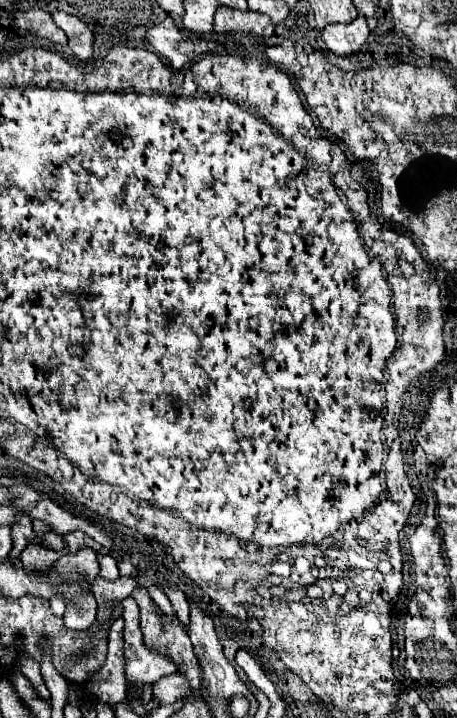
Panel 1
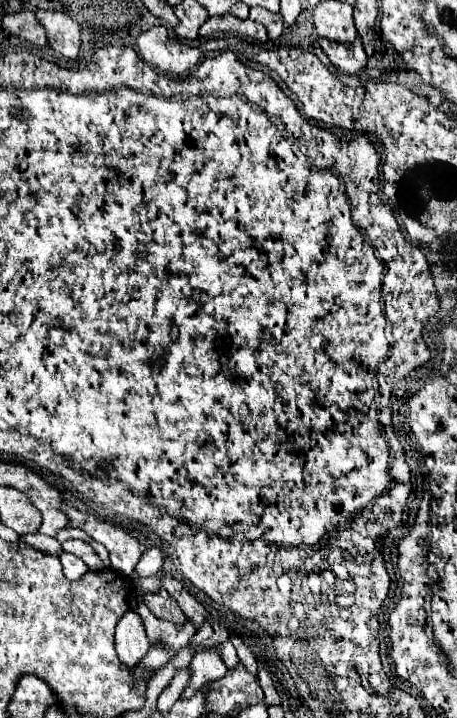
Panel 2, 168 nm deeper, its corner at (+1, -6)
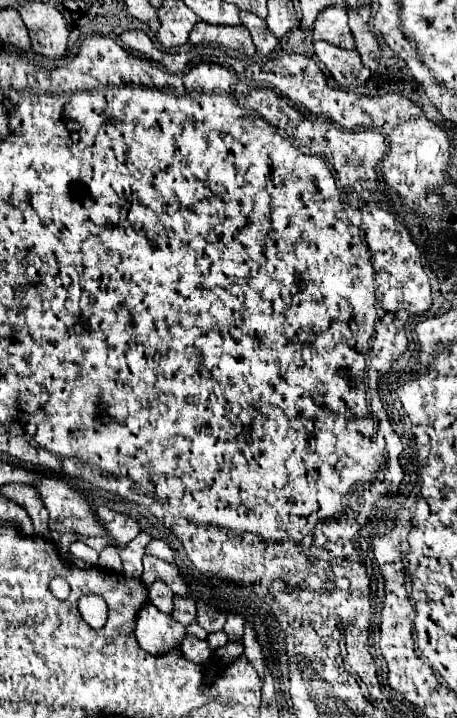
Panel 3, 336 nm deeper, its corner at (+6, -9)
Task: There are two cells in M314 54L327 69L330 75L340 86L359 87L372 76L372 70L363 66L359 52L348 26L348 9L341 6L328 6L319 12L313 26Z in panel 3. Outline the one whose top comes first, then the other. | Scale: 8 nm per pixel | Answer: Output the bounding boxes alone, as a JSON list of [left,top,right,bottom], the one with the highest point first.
[[313,6,356,50],[314,40,372,87]]

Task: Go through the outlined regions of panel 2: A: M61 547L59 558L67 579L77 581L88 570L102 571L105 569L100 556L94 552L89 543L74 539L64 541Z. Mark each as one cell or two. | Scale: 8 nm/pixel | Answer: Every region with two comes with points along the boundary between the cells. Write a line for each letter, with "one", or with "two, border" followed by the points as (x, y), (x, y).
A: two, border (62, 550), (73, 553), (89, 569)

